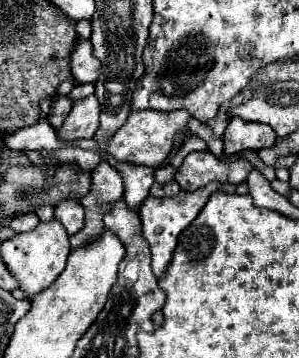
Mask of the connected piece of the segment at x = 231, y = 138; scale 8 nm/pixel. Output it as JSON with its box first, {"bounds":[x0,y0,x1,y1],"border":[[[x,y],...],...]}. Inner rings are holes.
{"bounds":[223,117,277,155],"border":[[[233,117],[223,133],[223,143],[225,143],[225,153],[233,155],[245,149],[259,151],[267,149],[275,143],[277,135],[269,125],[263,123],[247,123],[239,117]]]}

